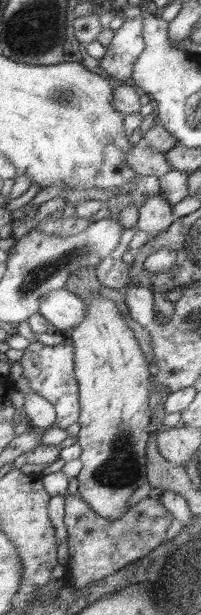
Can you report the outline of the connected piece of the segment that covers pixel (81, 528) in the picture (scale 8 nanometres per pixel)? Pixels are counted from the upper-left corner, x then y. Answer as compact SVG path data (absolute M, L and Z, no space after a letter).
M66 493L65 497L65 515L64 524L66 524L68 532L68 552L70 559L72 559L70 565L65 565L68 570L63 577L66 583L71 583L75 589L85 589L90 583L99 581L105 576L111 576L116 571L123 569L123 567L131 561L140 559L148 553L154 551L158 545L162 544L167 538L167 533L172 520L173 515L165 509L163 503L156 501L156 499L145 498L136 503L134 507L130 508L119 519L104 518L97 515L77 494L71 495Z

